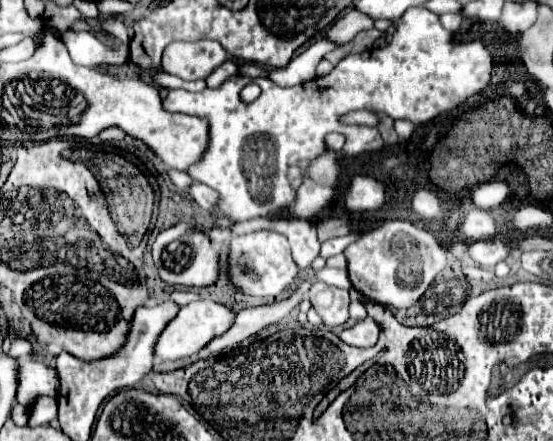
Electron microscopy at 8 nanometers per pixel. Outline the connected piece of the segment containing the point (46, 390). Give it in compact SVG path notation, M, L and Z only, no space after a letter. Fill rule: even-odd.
M20 359L16 377L18 377L16 401L26 407L31 406L34 399L40 399L42 395L58 393L56 369L44 363L38 363L32 359ZM52 381L54 381L54 387L48 387L52 385Z

